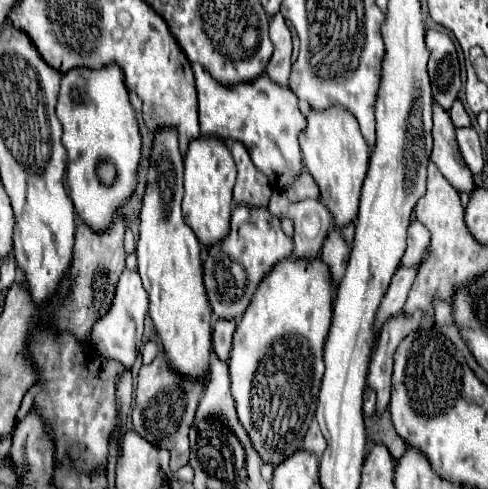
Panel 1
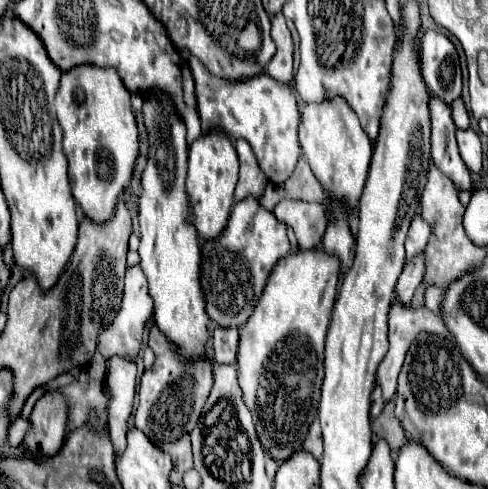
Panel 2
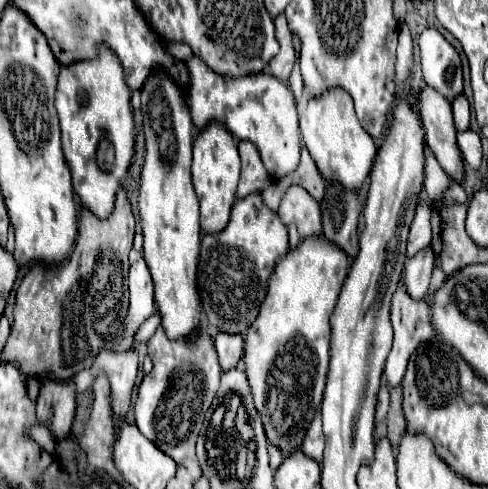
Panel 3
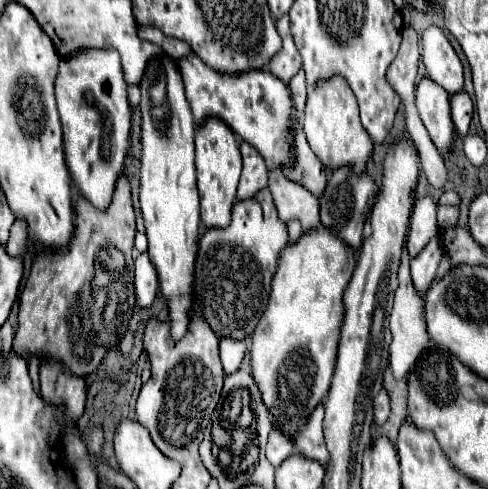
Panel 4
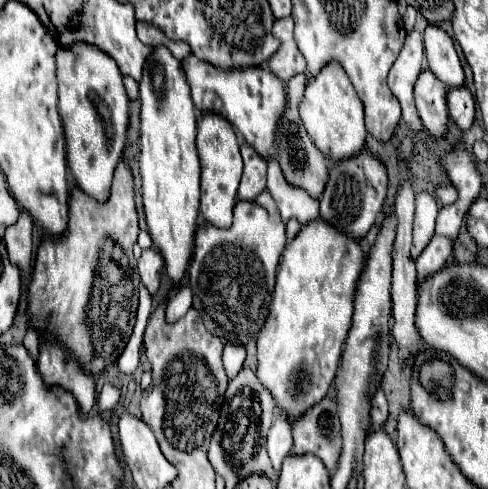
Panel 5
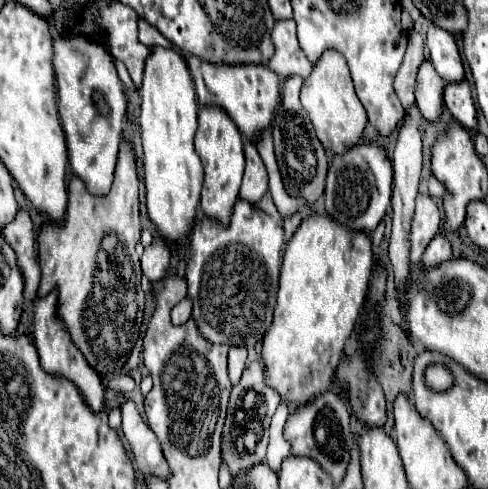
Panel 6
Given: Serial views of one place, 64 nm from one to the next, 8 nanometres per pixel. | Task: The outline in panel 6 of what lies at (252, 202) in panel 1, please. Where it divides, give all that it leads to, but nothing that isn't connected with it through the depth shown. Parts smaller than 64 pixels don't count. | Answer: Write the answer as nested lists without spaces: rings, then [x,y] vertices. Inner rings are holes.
[[[248,140],[244,142],[244,158],[246,158],[246,170],[240,188],[240,198],[248,202],[258,202],[268,192],[268,176],[258,150]]]

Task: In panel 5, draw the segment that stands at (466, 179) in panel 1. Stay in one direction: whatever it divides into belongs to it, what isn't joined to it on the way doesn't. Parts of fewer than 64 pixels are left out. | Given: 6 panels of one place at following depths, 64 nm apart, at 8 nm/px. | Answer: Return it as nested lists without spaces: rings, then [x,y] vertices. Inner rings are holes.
[[[424,70],[414,86],[416,108],[422,118],[422,124],[434,138],[444,138],[448,132],[448,106],[446,106],[448,88],[432,76],[432,72]]]

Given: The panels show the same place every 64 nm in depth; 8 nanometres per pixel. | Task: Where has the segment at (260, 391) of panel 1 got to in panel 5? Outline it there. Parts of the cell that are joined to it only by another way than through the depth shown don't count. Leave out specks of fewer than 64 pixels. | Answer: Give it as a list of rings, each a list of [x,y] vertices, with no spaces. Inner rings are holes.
[[[316,220],[316,224],[302,228],[300,234],[282,252],[270,312],[256,338],[256,376],[270,390],[276,406],[288,418],[288,422],[304,416],[328,394],[332,386],[340,364],[344,336],[348,334],[348,324],[352,320],[352,296],[356,290],[356,280],[364,268],[364,256],[366,254],[356,240],[340,236],[340,232],[330,228],[330,224],[324,224],[324,220]]]

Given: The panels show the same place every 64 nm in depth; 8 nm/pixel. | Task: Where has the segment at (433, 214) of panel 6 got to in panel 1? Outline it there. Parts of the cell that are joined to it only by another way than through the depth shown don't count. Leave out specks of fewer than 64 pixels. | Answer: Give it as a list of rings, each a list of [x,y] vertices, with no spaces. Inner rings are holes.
[[[414,220],[408,226],[408,246],[402,256],[402,268],[414,268],[414,266],[420,268],[428,250],[430,250],[430,234],[424,228],[424,224]]]

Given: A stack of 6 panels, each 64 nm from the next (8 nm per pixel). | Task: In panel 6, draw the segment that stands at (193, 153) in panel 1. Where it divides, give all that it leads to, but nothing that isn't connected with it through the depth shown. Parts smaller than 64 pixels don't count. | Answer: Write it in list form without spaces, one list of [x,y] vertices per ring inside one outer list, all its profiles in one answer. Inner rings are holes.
[[[202,106],[198,112],[198,132],[196,132],[196,152],[204,166],[204,184],[202,184],[202,200],[200,208],[208,218],[218,220],[224,228],[230,224],[232,206],[238,198],[242,174],[244,174],[244,154],[242,154],[242,138],[222,108]]]

